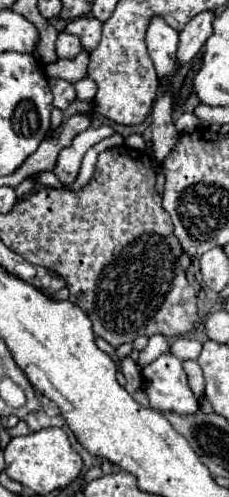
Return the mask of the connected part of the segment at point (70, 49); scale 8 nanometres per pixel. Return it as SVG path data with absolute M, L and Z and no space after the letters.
M61 31L59 37L57 37L57 55L59 59L73 59L79 51L81 51L81 43L77 39L77 35L71 35L71 33L65 33Z

